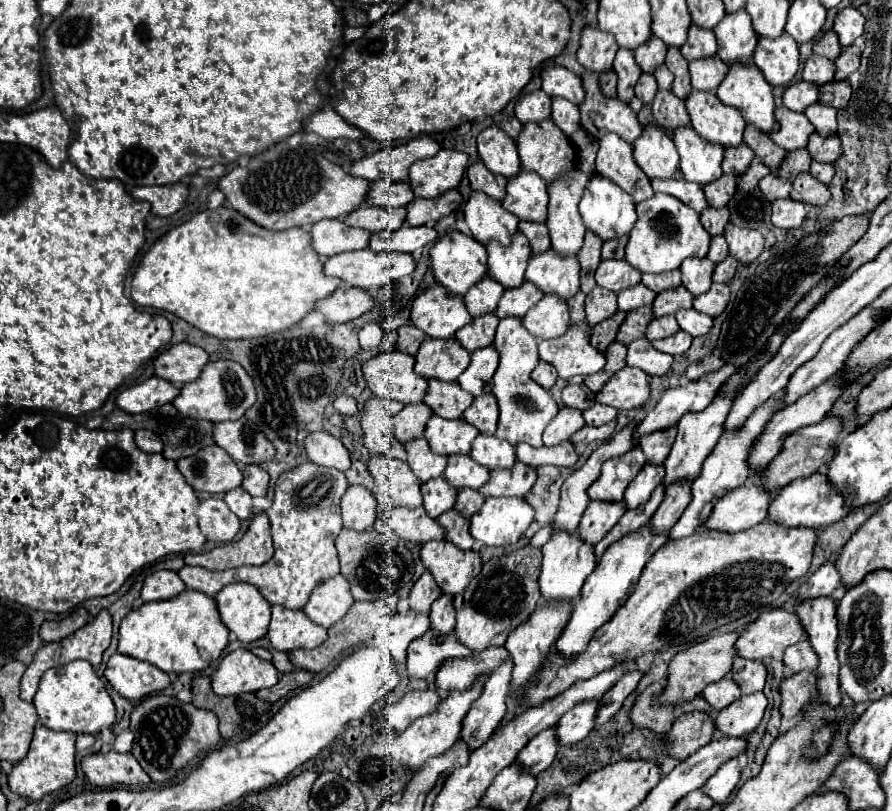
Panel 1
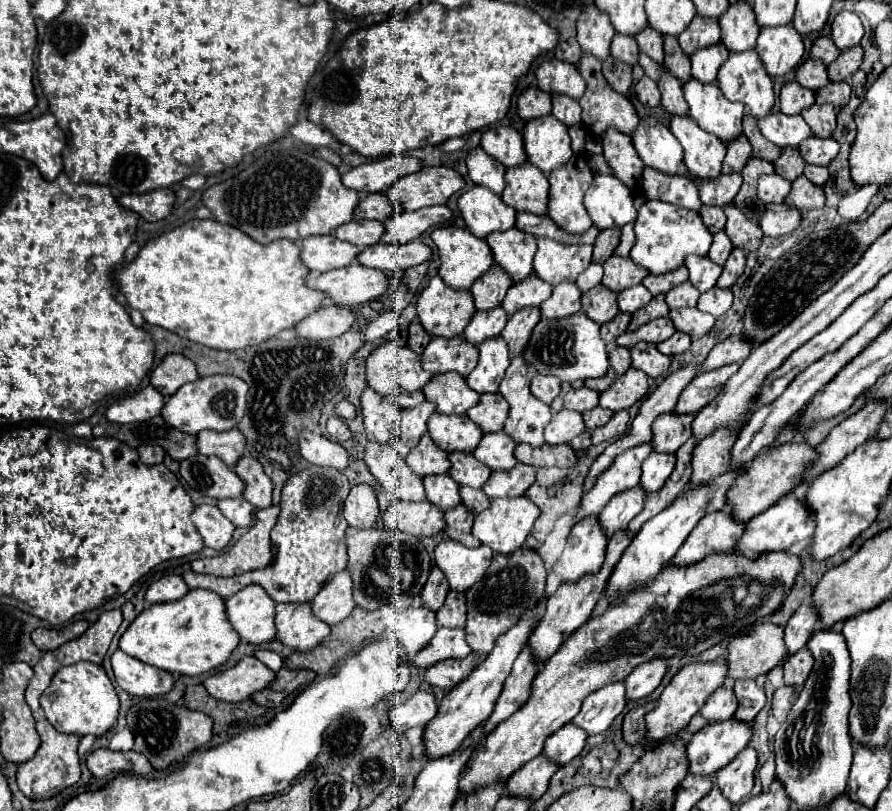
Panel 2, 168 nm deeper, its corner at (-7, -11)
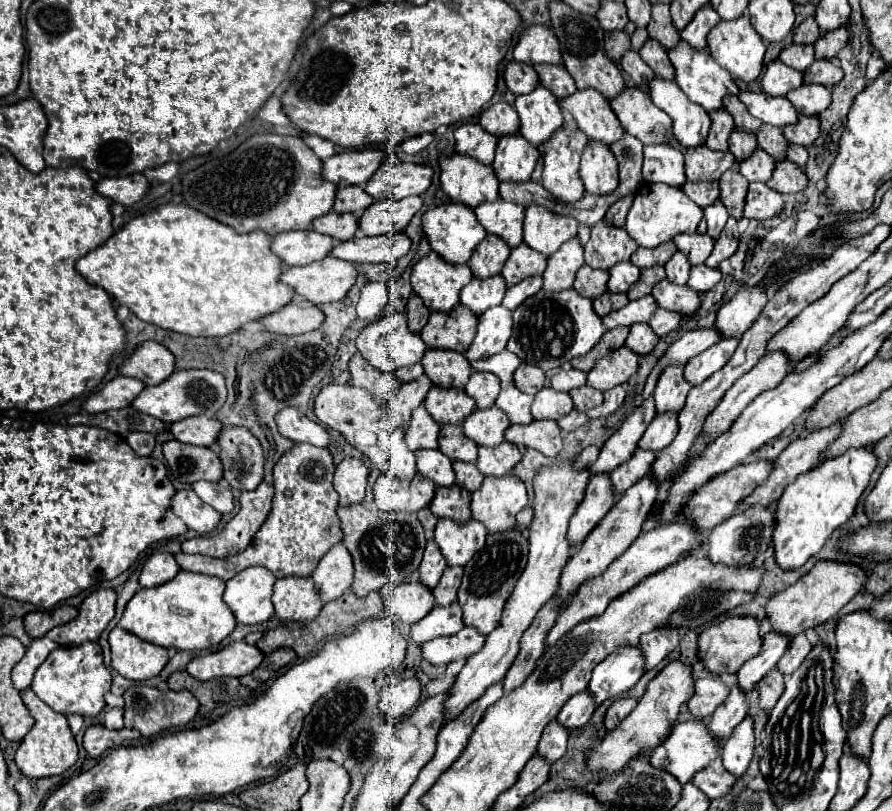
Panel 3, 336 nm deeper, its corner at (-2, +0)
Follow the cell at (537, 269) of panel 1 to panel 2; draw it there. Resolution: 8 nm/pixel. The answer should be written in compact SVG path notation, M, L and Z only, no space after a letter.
M541 237L537 243L533 269L551 285L563 283L565 279L575 281L577 275L591 263L591 251L591 245L563 245Z

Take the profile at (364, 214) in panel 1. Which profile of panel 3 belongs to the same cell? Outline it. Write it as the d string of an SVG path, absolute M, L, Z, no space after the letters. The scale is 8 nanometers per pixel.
M328 212L328 214L320 216L318 220L314 220L312 228L320 234L332 236L334 240L346 242L346 240L354 238L354 234L358 232L358 216L356 214Z

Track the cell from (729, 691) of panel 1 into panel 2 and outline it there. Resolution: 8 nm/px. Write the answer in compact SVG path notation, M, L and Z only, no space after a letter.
M723 685L719 687L715 693L709 695L707 703L701 707L701 715L709 721L709 723L717 723L717 721L727 721L735 715L737 709L737 699L733 693L733 685Z

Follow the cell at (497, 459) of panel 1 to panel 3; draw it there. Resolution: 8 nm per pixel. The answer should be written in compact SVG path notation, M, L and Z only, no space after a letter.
M496 406L488 410L474 410L474 416L470 416L464 424L464 434L478 446L494 448L504 442L504 432L508 426L510 422L506 420L506 414Z

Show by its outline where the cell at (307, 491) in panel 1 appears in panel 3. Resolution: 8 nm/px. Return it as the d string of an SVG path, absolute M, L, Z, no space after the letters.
M294 444L290 452L286 452L274 466L272 512L268 514L252 544L244 552L222 560L210 556L190 556L180 552L174 556L176 562L182 570L216 576L224 582L248 566L264 566L274 574L274 578L312 576L314 568L318 566L326 550L330 550L334 544L342 540L340 520L336 516L338 494L332 484L334 472L336 464L332 460L330 450L322 450L310 444Z

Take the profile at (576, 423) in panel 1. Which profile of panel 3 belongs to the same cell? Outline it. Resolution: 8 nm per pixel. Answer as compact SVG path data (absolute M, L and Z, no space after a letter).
M550 386L542 388L542 392L536 394L536 400L532 404L532 416L534 420L560 420L562 416L570 414L574 410L572 398L566 392L558 392Z

